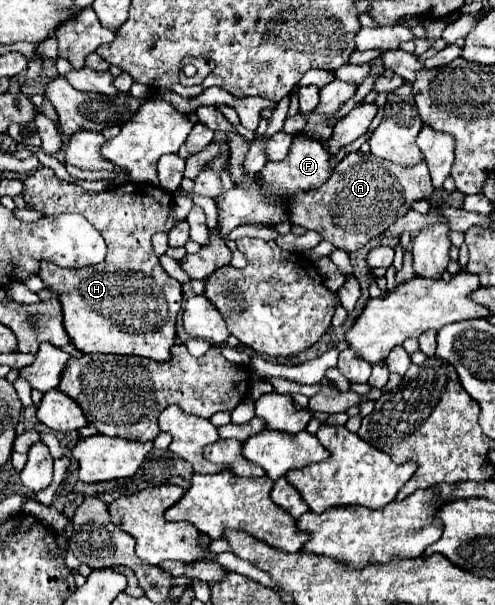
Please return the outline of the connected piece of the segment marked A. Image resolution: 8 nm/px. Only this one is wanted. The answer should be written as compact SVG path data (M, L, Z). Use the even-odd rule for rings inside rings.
M349 153L337 163L333 177L315 191L297 195L289 219L293 225L313 229L331 241L337 249L357 251L367 241L379 237L399 217L411 211L415 201L429 199L435 191L425 163L415 167L399 167L371 153Z

